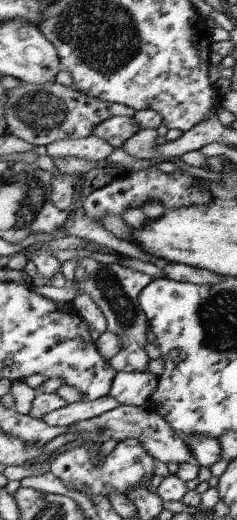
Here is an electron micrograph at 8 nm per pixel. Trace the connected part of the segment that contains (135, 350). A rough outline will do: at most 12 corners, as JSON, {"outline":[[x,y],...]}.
{"outline":[[82,258],[78,288],[102,312],[116,371],[148,372],[148,319],[137,296],[150,275]]}

